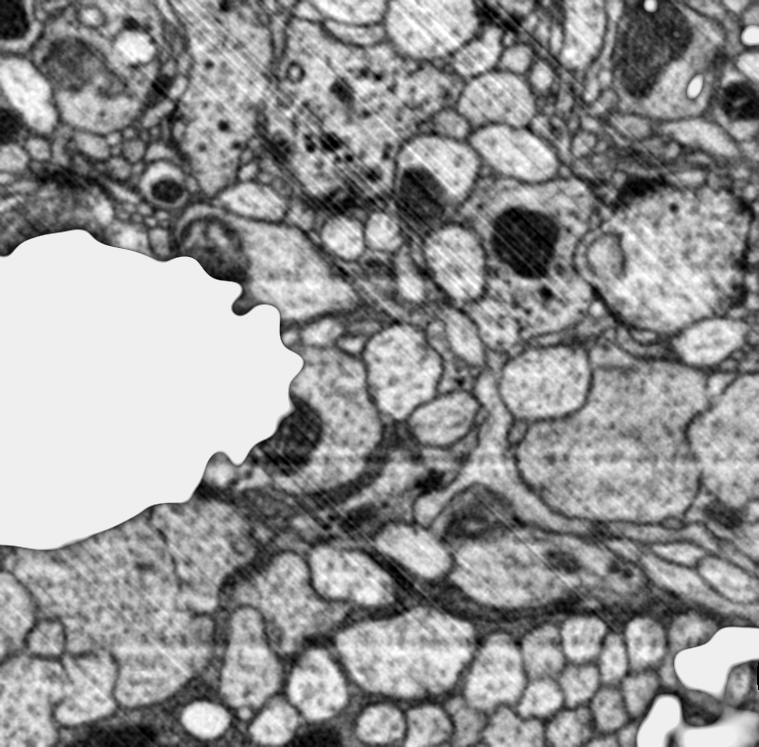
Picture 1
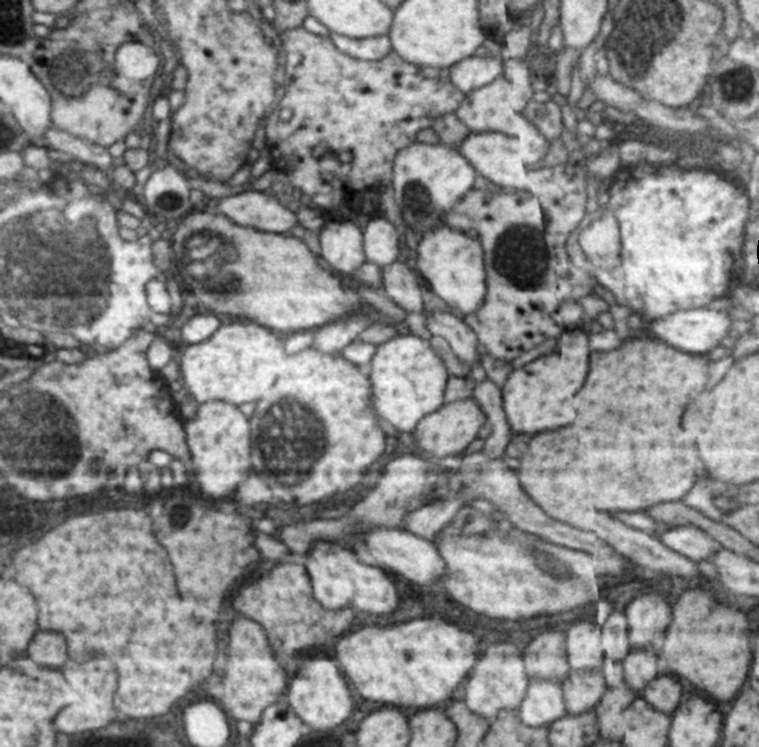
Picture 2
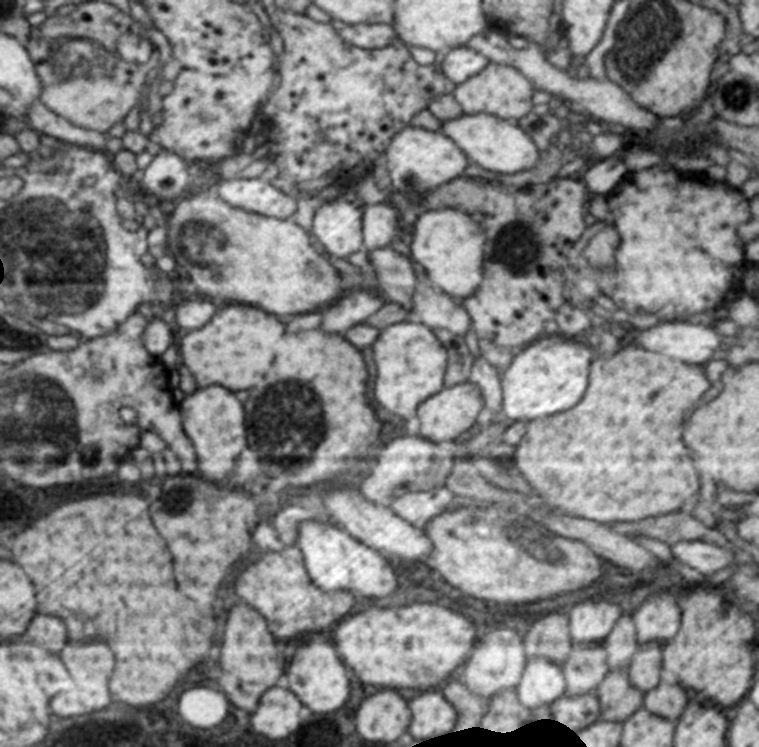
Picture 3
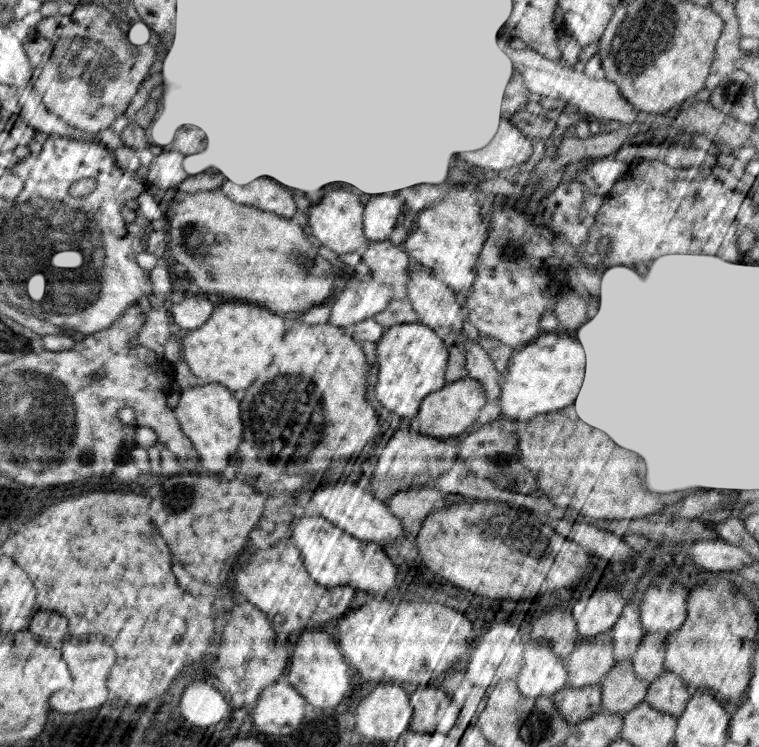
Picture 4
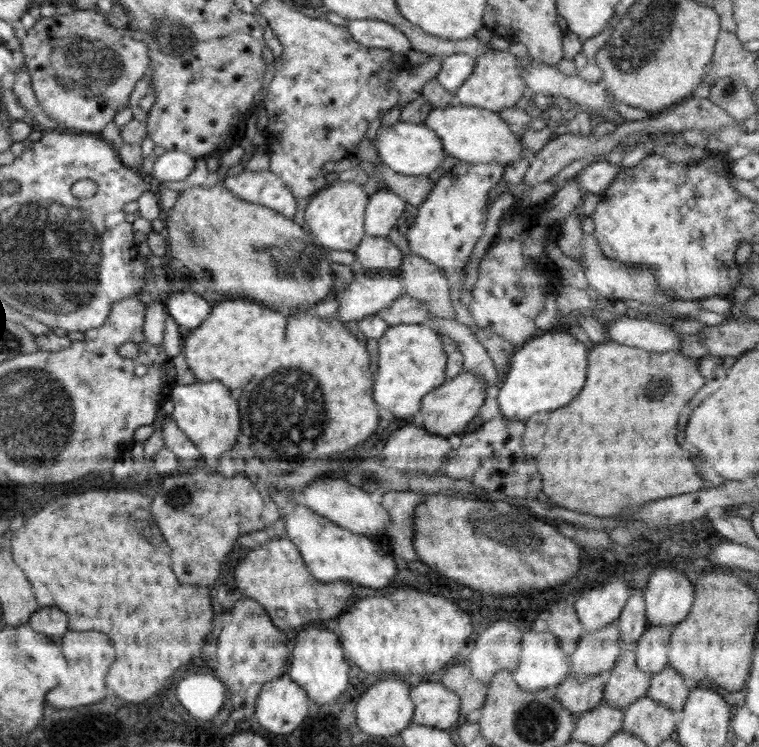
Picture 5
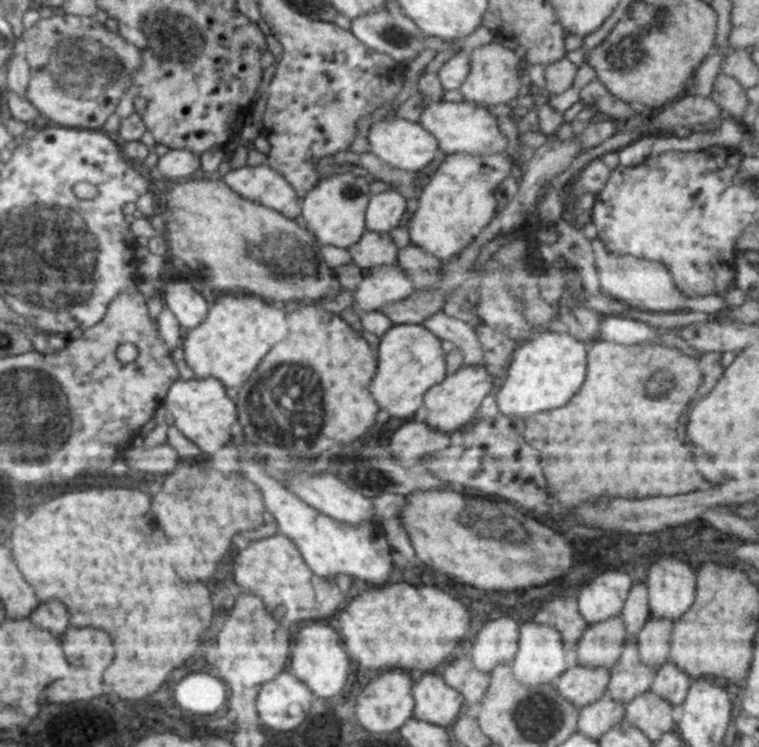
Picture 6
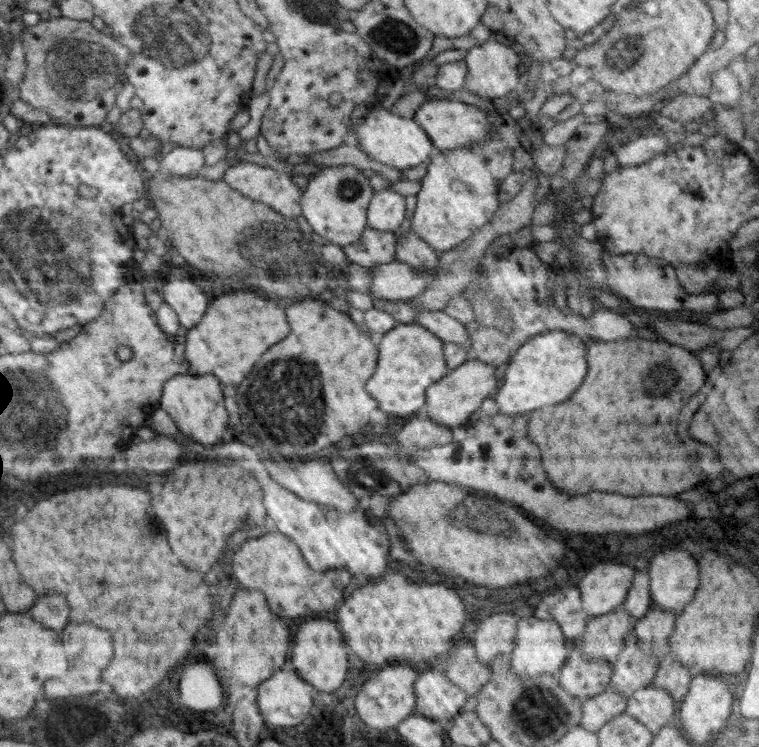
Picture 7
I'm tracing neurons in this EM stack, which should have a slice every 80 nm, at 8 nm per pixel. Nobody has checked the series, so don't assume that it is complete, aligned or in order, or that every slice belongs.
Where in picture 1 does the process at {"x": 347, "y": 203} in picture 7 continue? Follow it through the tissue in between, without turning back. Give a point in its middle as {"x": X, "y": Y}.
{"x": 344, "y": 237}

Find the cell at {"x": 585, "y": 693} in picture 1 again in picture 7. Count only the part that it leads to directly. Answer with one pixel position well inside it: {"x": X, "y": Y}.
{"x": 604, "y": 636}

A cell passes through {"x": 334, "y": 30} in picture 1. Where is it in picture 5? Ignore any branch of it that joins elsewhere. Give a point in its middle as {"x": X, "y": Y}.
{"x": 377, "y": 34}

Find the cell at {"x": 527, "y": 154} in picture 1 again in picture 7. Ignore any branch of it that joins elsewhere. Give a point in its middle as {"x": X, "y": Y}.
{"x": 452, "y": 125}

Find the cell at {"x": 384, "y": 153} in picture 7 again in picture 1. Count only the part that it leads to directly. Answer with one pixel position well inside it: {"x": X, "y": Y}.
{"x": 434, "y": 174}

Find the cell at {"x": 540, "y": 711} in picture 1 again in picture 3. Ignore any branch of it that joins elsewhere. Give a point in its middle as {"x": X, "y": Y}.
{"x": 543, "y": 681}

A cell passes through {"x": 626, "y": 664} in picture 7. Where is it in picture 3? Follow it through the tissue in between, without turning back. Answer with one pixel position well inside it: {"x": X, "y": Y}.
{"x": 618, "y": 699}

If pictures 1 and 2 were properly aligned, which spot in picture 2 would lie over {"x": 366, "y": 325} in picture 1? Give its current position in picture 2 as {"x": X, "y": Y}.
{"x": 368, "y": 338}

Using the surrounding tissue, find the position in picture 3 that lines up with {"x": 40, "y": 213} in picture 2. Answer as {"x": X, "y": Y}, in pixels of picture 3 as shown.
{"x": 38, "y": 200}

